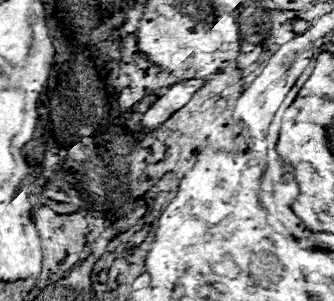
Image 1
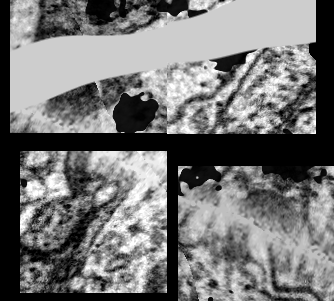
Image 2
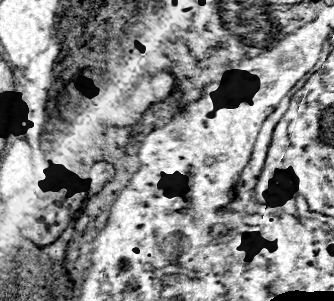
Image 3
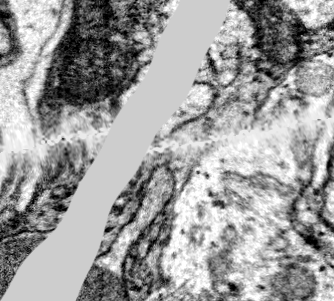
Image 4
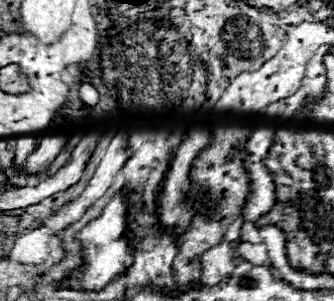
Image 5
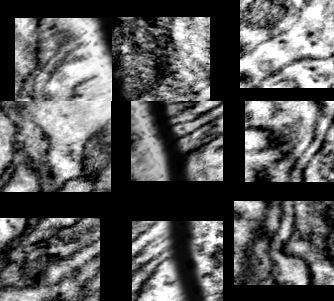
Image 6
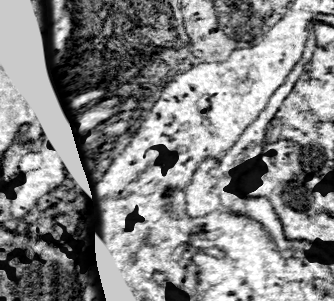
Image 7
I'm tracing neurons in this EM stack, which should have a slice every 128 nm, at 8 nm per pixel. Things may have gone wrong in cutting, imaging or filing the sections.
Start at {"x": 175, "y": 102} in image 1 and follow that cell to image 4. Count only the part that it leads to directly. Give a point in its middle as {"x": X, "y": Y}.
{"x": 194, "y": 100}

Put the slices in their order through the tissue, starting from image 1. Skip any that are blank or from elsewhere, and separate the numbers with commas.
1, 4, 3, 7, 2, 5, 6

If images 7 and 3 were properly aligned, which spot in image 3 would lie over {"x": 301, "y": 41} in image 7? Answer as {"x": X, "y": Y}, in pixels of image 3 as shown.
{"x": 317, "y": 48}

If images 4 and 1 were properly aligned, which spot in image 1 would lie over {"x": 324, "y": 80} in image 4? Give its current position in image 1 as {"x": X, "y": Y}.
{"x": 297, "y": 62}

